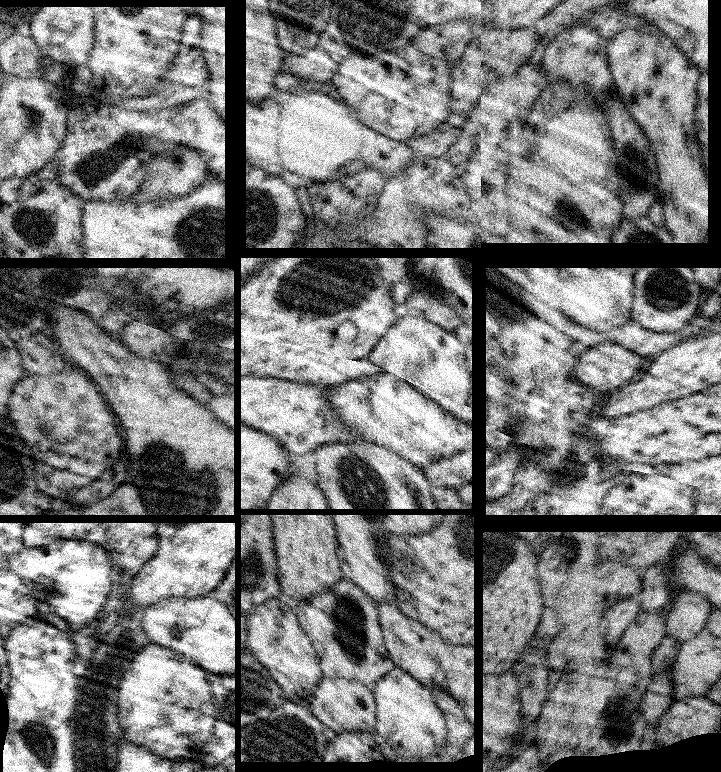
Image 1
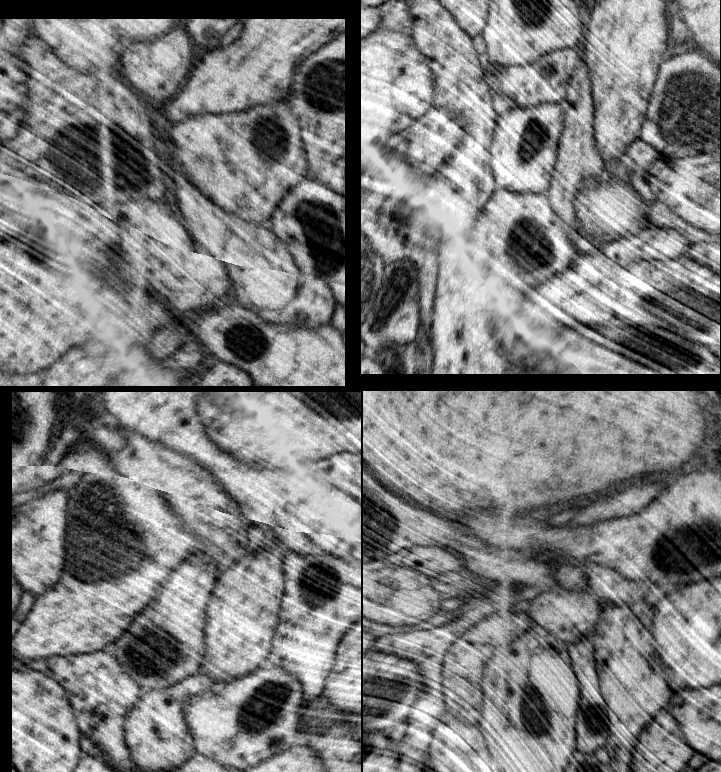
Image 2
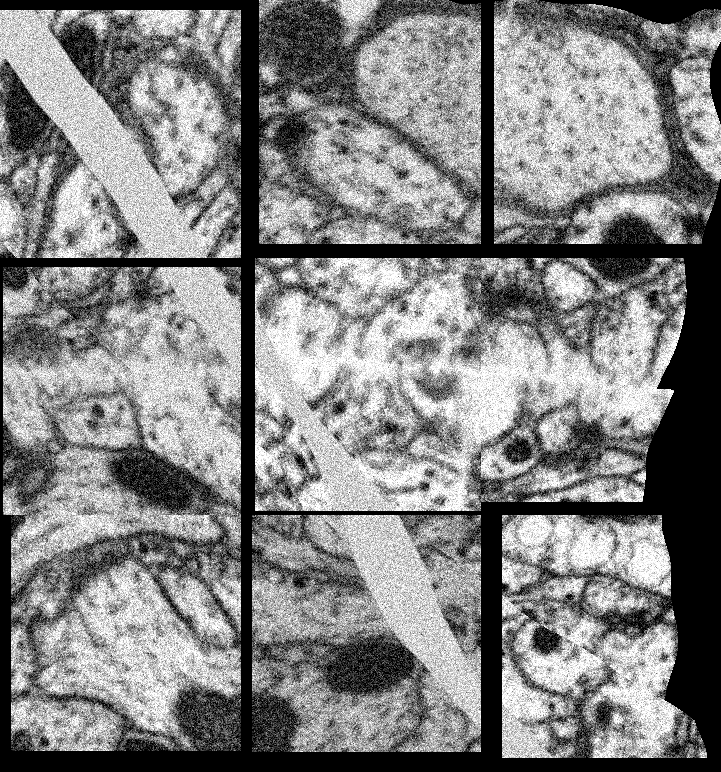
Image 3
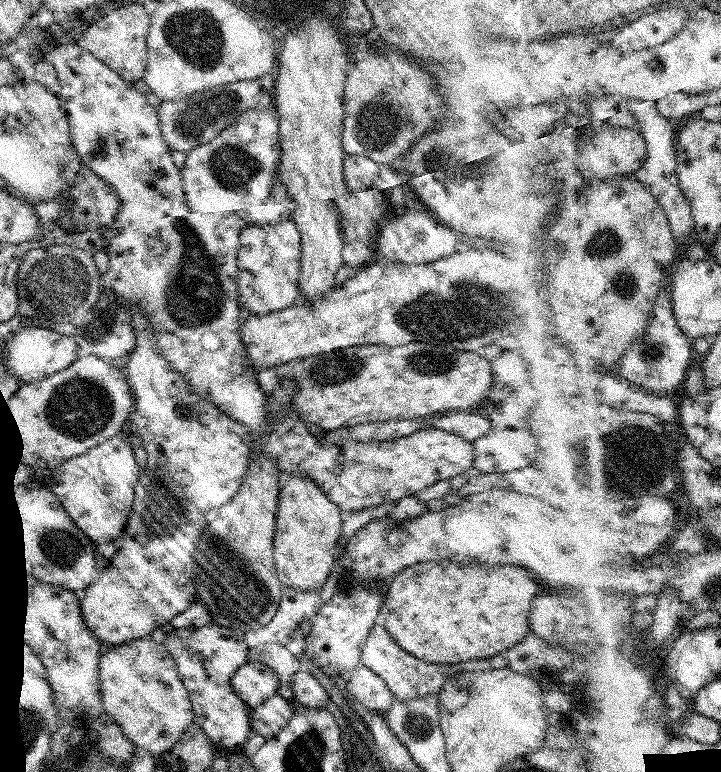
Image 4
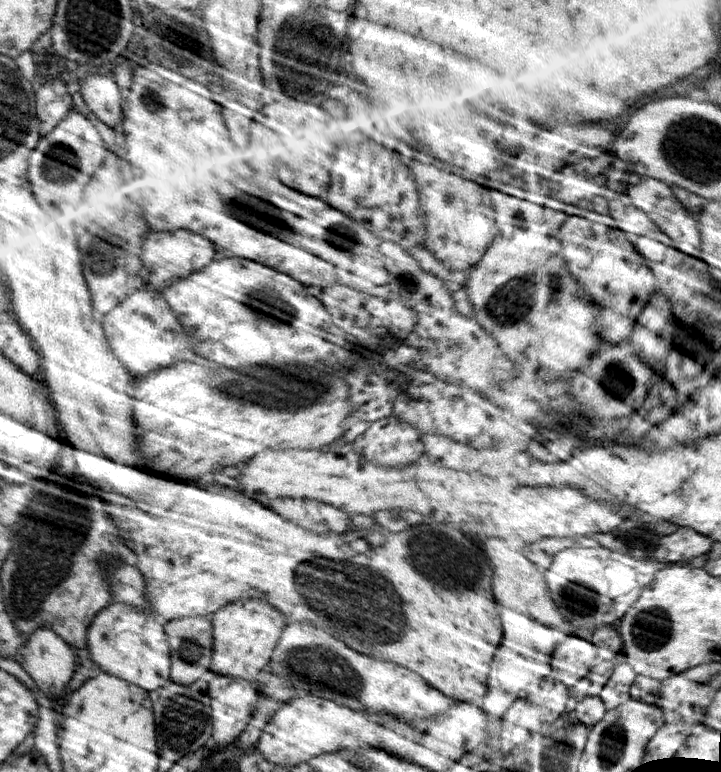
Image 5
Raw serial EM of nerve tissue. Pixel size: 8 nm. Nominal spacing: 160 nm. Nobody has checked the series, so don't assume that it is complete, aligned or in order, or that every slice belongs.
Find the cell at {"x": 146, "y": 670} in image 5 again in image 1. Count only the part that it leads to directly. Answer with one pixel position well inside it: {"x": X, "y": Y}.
{"x": 201, "y": 627}

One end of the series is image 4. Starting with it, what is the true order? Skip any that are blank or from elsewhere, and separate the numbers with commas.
4, 2, 1, 5, 3

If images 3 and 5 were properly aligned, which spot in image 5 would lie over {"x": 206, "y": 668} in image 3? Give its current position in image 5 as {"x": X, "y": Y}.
{"x": 320, "y": 549}

